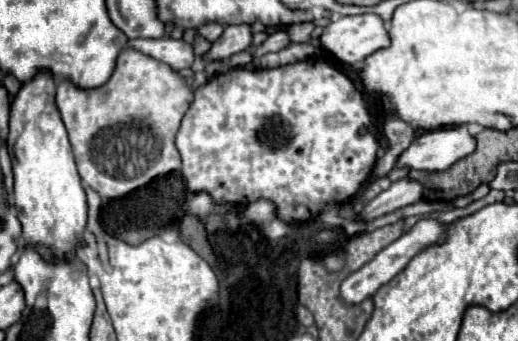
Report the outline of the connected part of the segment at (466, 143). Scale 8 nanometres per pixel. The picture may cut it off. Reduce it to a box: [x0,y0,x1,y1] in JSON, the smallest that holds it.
[397,124,475,172]

